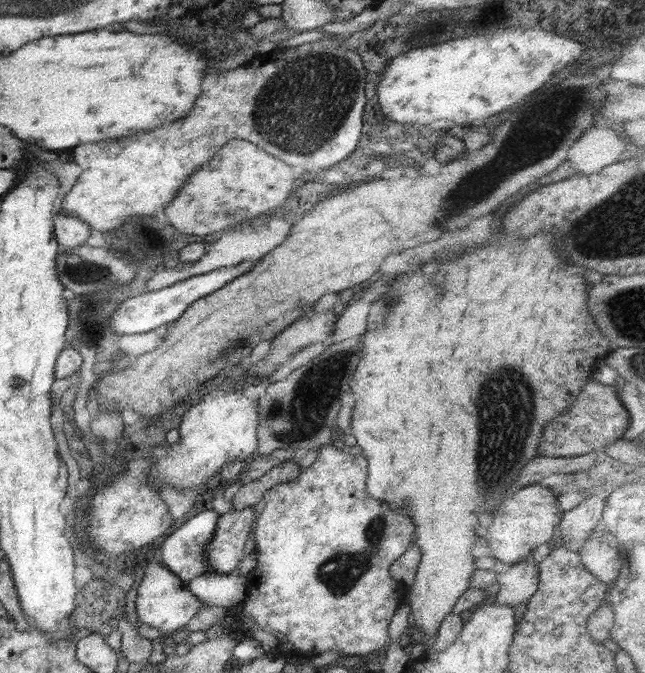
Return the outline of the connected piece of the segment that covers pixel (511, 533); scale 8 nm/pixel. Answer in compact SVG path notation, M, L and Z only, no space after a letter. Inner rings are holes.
M539 483L505 496L494 514L492 525L482 534L481 540L488 544L492 557L500 567L514 565L524 558L532 557L532 552L544 542L551 544L555 526L560 522L557 498L550 488Z

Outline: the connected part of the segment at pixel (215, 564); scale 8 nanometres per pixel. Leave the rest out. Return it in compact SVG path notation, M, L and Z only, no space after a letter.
M254 507L219 515L214 538L205 552L209 573L228 575L239 571L246 556L244 544L252 532L257 515Z

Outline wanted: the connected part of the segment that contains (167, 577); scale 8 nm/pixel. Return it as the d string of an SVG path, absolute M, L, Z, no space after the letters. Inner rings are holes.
M148 564L144 567L144 579L138 588L136 598L136 610L139 621L150 625L160 631L161 634L169 634L181 630L188 624L192 617L196 616L204 604L200 603L189 591L186 584L177 578L170 570L156 564Z

